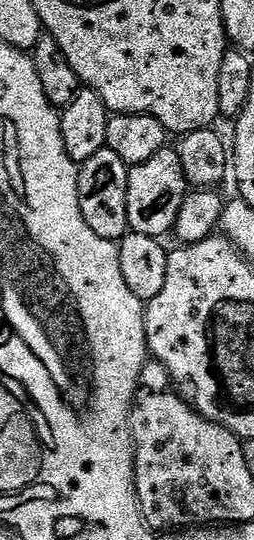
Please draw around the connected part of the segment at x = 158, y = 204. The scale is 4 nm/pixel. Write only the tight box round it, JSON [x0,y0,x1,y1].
[127,148,191,239]

